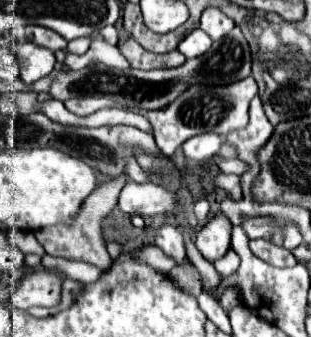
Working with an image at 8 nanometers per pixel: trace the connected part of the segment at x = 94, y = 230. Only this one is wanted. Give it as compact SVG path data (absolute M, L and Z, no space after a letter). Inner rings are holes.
M120 174L118 178L114 178L110 182L104 182L98 190L94 190L90 200L86 200L82 204L82 210L80 210L78 218L74 220L74 226L62 226L62 228L56 226L56 228L44 228L42 232L36 232L36 238L44 246L46 254L62 256L62 258L74 258L74 260L84 260L88 264L98 266L100 270L110 268L112 258L110 258L110 254L106 250L106 242L102 238L102 220L114 210L118 194L120 194L120 188L126 184L126 180L128 180L128 176Z

